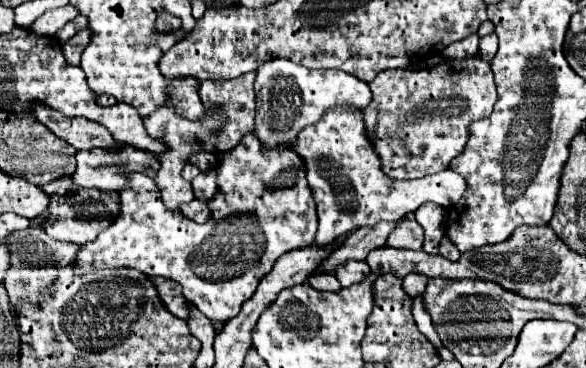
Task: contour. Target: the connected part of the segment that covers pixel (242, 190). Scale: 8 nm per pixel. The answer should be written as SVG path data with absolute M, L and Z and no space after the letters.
M246 134L236 148L226 154L218 154L216 160L216 194L208 202L212 218L206 224L154 220L154 206L146 208L148 214L144 216L150 218L146 218L144 224L136 224L134 220L126 222L126 218L120 216L108 230L102 230L96 240L80 246L72 260L74 274L84 276L104 268L134 268L146 276L162 276L180 284L184 298L196 304L196 308L210 320L228 322L234 318L240 312L242 302L252 298L258 282L272 270L274 262L282 254L312 244L316 234L316 204L312 202L312 194L304 178L304 162L284 146L270 150L264 148L254 134Z

